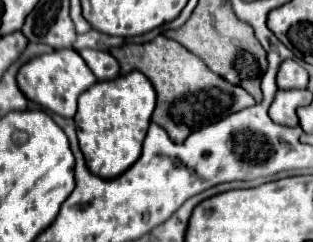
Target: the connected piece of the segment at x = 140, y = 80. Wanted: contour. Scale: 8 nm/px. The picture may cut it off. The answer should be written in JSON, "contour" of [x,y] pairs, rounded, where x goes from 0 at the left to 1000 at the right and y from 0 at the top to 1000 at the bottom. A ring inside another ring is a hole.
{"contour":[[[412,298],[399,314],[374,314],[367,331],[304,339],[284,372],[272,372],[252,397],[240,521],[278,694],[323,736],[374,736],[419,694],[450,645],[450,595],[463,579],[489,446],[489,347],[450,298]]]}

